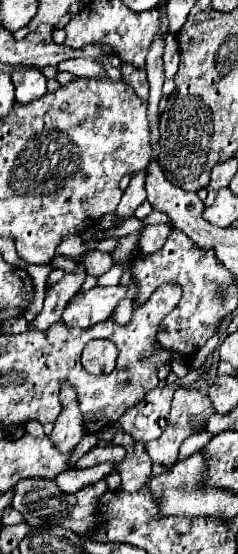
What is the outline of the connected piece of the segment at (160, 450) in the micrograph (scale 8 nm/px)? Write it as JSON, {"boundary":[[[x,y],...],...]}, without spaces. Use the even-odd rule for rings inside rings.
{"boundary":[[[176,389],[168,427],[164,429],[160,439],[154,439],[152,443],[146,443],[146,451],[152,459],[152,463],[160,465],[174,465],[178,459],[178,449],[186,437],[194,433],[192,429],[192,417],[208,419],[214,413],[214,407],[208,399],[208,395],[196,391],[196,389]]]}

